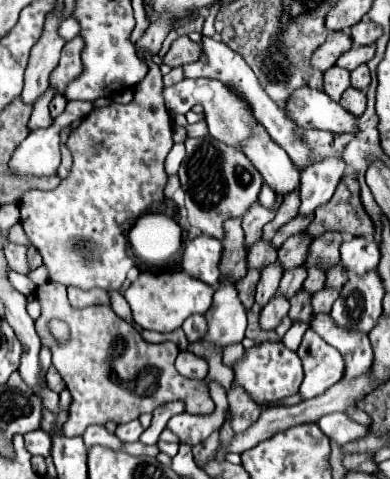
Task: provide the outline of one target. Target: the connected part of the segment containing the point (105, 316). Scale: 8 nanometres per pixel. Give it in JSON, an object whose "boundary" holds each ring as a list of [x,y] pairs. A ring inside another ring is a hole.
{"boundary":[[[47,281],[39,285],[35,297],[41,303],[41,317],[35,321],[35,329],[43,345],[51,347],[53,365],[61,373],[73,397],[69,417],[63,425],[69,437],[83,435],[83,431],[93,423],[127,423],[137,419],[141,413],[153,413],[159,405],[171,401],[183,401],[187,413],[211,413],[215,409],[207,381],[187,379],[175,369],[175,357],[179,355],[179,347],[175,343],[165,341],[153,345],[143,341],[139,331],[115,315],[109,305],[73,309],[69,305],[65,285],[61,283]],[[51,319],[61,319],[69,325],[71,337],[65,343],[59,343],[51,335]]]}

